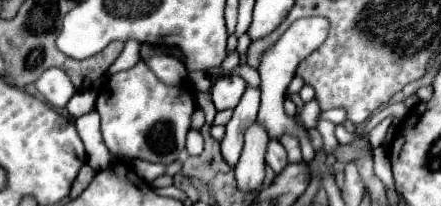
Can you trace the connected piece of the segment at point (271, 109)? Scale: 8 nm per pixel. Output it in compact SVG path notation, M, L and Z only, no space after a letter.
M307 17L307 19L297 19L281 37L275 45L271 45L259 59L259 75L261 75L261 109L259 109L259 117L261 121L265 121L267 125L267 133L269 137L281 137L283 133L291 133L295 137L299 137L301 141L301 151L305 157L305 163L311 163L315 159L315 149L309 143L307 131L305 129L297 129L295 121L289 119L283 111L283 101L285 101L285 91L291 83L291 79L295 77L297 65L313 51L321 45L321 41L325 41L329 31L329 23L323 17Z

